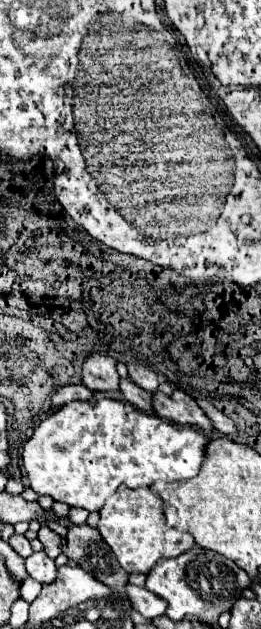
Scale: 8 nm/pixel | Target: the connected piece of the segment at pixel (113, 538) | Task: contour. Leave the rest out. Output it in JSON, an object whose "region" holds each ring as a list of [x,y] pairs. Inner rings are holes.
{"region":[[[120,487],[100,509],[98,529],[104,541],[114,551],[118,563],[126,573],[148,573],[154,563],[162,557],[178,557],[180,553],[192,549],[194,545],[178,545],[172,533],[166,533],[168,527],[162,517],[162,499],[146,489],[128,489]]]}

